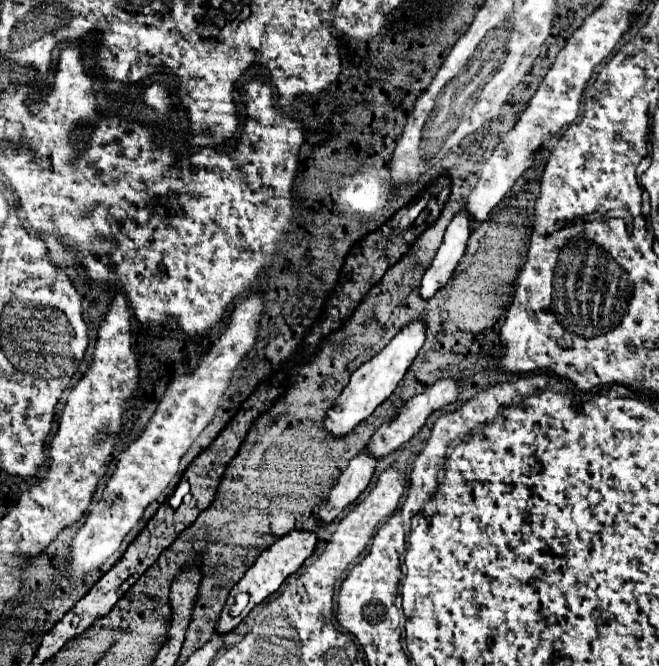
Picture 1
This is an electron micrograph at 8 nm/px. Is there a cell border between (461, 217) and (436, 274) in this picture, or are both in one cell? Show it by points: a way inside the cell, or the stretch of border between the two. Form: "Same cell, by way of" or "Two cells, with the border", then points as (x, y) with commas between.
Same cell, by way of (450, 247)

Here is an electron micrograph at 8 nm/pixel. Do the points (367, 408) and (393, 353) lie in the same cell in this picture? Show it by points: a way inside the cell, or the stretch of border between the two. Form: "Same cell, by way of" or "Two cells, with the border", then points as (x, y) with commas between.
Same cell, by way of (382, 370)

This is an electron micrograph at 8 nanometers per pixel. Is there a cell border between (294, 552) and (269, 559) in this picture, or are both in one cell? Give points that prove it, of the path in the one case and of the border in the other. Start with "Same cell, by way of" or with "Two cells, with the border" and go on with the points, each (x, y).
Same cell, by way of (282, 554)

